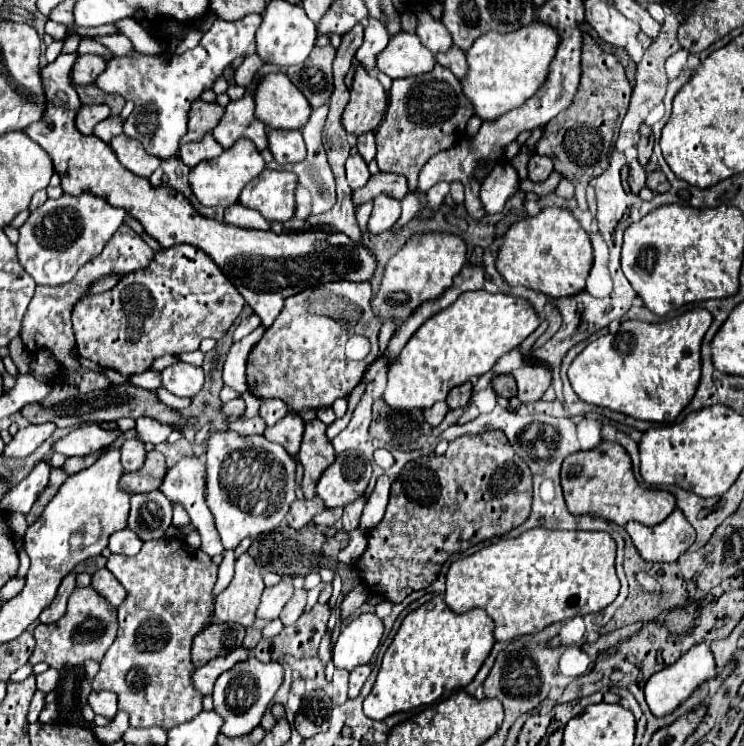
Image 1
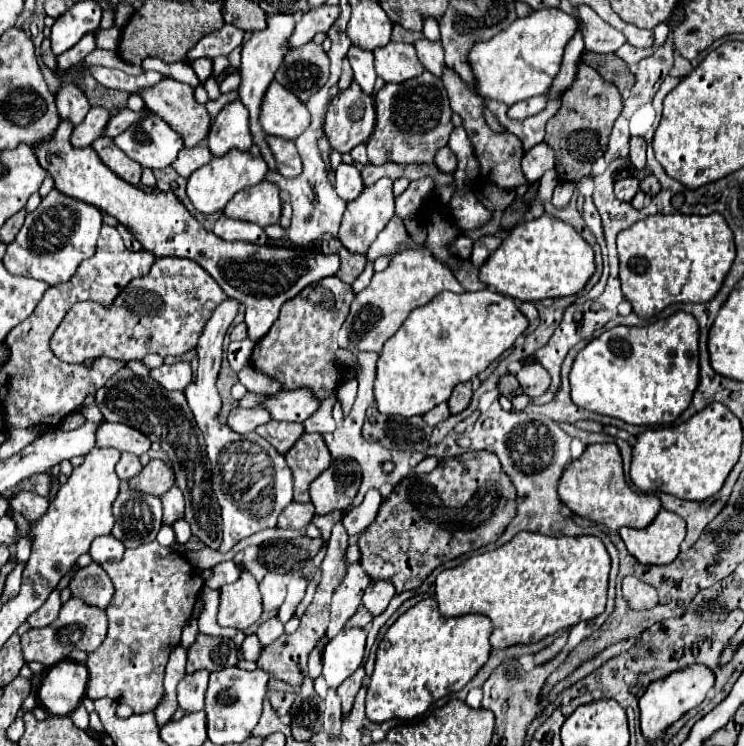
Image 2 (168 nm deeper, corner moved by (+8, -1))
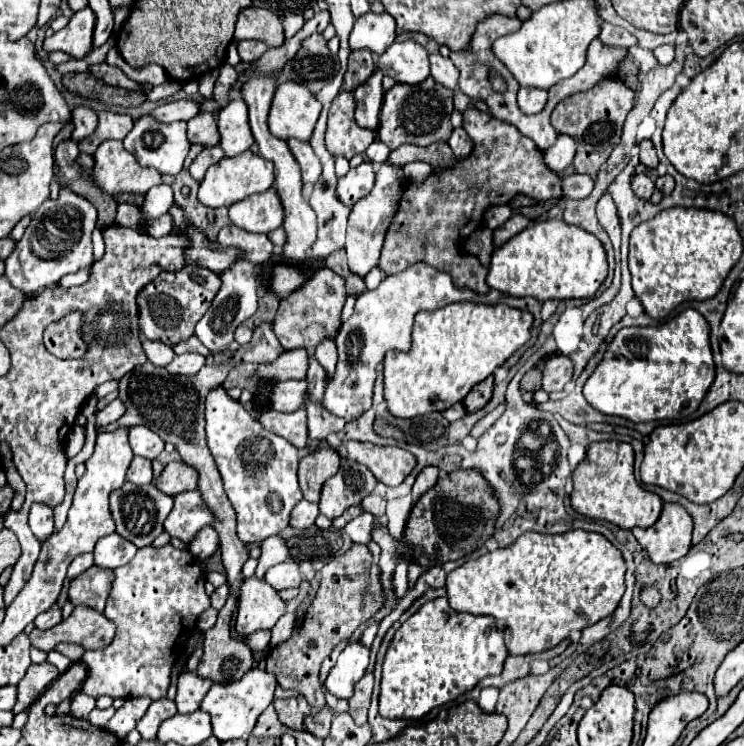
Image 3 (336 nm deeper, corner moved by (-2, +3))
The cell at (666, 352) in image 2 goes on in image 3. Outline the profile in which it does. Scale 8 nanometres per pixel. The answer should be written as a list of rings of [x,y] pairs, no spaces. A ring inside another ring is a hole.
[[[684,309],[674,319],[656,327],[624,327],[608,345],[602,361],[584,385],[586,401],[606,415],[618,415],[634,423],[674,421],[690,417],[714,381],[714,361],[710,349],[710,327],[696,309]]]

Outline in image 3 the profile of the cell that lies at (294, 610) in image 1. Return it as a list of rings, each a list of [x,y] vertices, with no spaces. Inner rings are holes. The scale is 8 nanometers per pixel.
[[[258,631],[258,633],[252,633],[246,641],[254,651],[260,651],[260,649],[266,649],[268,643],[270,643],[270,631]]]

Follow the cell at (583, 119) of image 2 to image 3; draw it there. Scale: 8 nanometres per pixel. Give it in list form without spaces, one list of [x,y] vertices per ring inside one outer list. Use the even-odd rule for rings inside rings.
[[[602,79],[590,91],[576,93],[556,105],[552,113],[552,125],[558,133],[570,135],[576,141],[578,149],[572,163],[576,173],[596,177],[600,165],[610,157],[612,149],[620,143],[622,125],[632,105],[634,105],[634,91],[626,87],[620,79]]]

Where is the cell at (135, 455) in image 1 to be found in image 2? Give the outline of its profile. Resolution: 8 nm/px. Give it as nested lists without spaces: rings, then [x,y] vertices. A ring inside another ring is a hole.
[[[122,453],[120,461],[118,461],[118,465],[116,465],[118,477],[120,477],[122,481],[130,481],[130,479],[132,479],[136,473],[140,473],[140,471],[142,471],[142,465],[140,465],[138,457],[132,455],[132,453]]]

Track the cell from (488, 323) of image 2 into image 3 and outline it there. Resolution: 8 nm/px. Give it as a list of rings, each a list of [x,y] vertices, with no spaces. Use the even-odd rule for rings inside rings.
[[[458,301],[436,311],[422,311],[414,319],[410,351],[388,351],[384,357],[384,399],[388,411],[410,419],[444,411],[500,367],[530,339],[532,313],[508,305]]]

